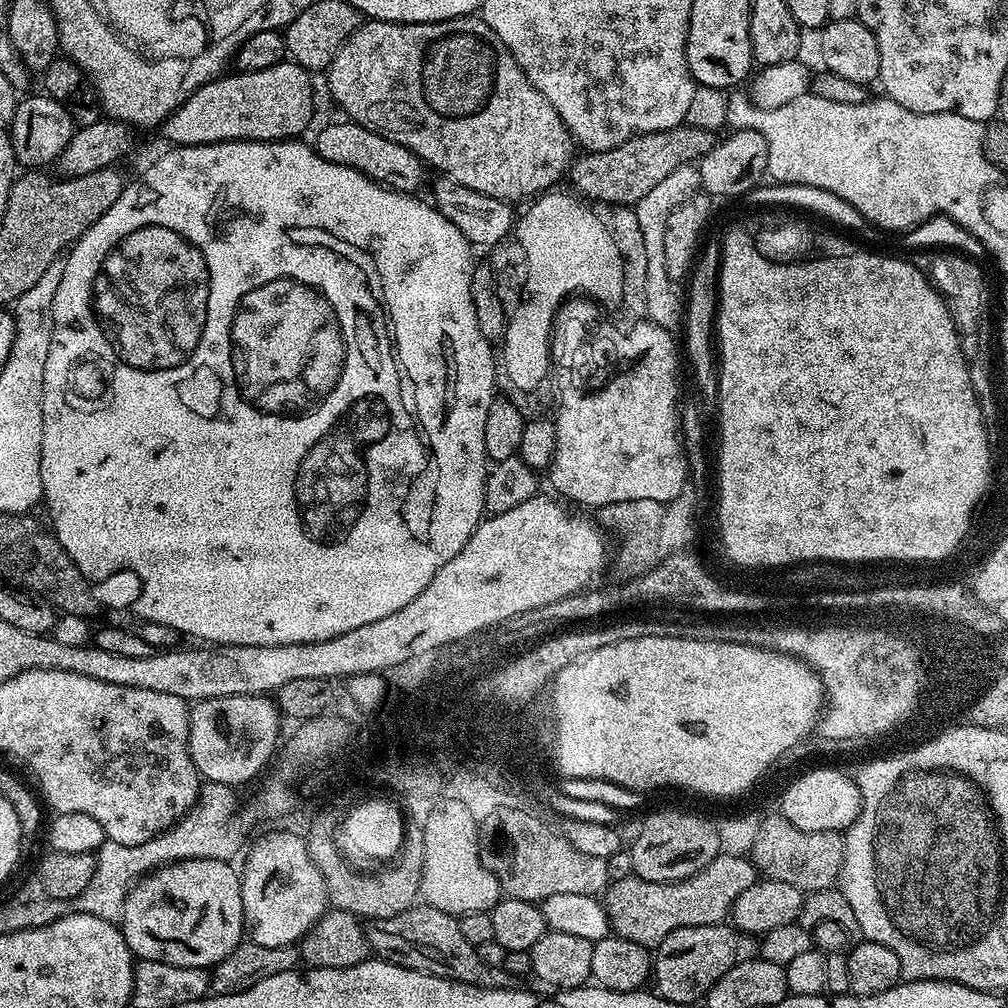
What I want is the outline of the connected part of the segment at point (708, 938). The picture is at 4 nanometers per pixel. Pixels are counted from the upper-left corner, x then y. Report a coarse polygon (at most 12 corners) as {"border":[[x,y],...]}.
{"border":[[727,923],[686,926],[654,949],[655,991],[703,1001],[738,959]]}

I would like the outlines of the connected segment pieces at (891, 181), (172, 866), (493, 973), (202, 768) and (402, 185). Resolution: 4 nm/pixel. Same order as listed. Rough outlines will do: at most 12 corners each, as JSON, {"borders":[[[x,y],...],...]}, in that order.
{"borders":[[[728,96],[766,138],[880,228],[941,215],[981,240],[994,180],[981,121],[893,100],[778,109]],[[162,864],[129,887],[133,957],[209,970],[245,939],[239,871]],[[413,906],[368,920],[379,959],[478,988],[514,977],[478,958],[457,917]],[[267,695],[201,700],[188,753],[205,781],[254,779],[280,740]],[[328,124],[317,154],[411,193],[422,162],[361,124]]]}

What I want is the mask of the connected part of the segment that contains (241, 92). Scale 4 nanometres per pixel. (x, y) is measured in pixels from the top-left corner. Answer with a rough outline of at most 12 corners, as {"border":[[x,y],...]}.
{"border":[[281,62],[203,85],[172,144],[290,140],[312,120],[307,68]]}

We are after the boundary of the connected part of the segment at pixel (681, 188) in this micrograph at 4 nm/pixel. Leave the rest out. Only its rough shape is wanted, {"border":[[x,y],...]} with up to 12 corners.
{"border":[[678,166],[634,206],[646,246],[646,316],[679,329],[685,297],[666,270],[666,218],[693,200],[700,169]]}

